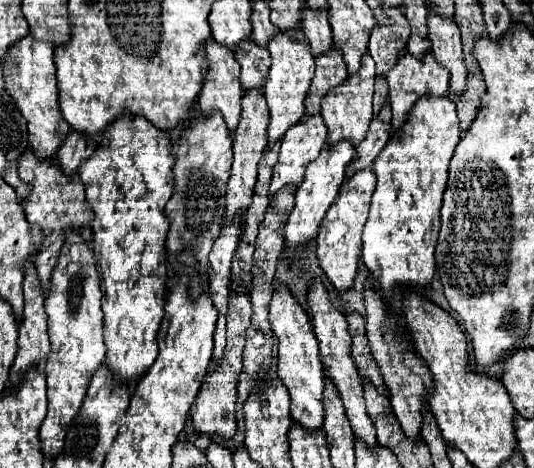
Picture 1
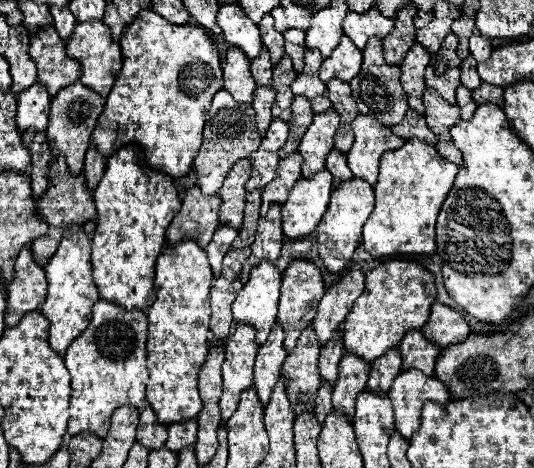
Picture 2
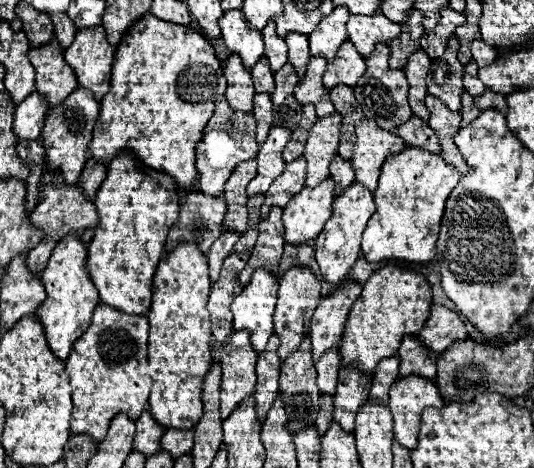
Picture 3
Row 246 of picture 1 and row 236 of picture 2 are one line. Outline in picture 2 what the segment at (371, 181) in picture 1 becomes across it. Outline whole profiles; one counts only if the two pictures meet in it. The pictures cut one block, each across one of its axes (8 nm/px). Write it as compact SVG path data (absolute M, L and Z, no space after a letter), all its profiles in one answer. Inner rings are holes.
M358 178L346 180L332 192L328 210L316 228L318 252L330 272L342 272L344 266L350 264L352 254L354 254L356 246L360 244L362 226L368 220L372 208L374 208L374 190L370 184L366 184L366 180L358 180Z

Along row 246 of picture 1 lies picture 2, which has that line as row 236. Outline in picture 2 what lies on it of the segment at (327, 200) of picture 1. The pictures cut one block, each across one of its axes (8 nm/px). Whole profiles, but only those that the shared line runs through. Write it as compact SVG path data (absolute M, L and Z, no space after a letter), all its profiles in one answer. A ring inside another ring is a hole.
M326 168L308 178L298 178L288 200L282 204L284 236L296 240L314 232L328 208L330 194L332 174Z

